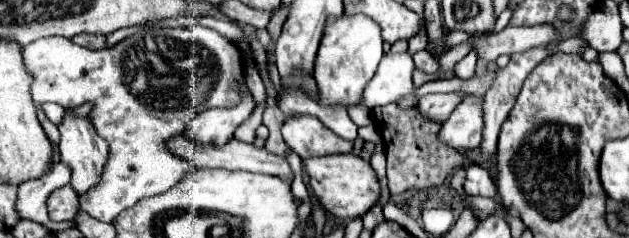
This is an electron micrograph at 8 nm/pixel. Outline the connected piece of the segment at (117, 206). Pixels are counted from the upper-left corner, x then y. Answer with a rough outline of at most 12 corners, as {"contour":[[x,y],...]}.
{"contour":[[197,24],[105,50],[27,44],[37,104],[93,102],[101,222],[193,166],[165,150],[233,106],[239,48]]}

